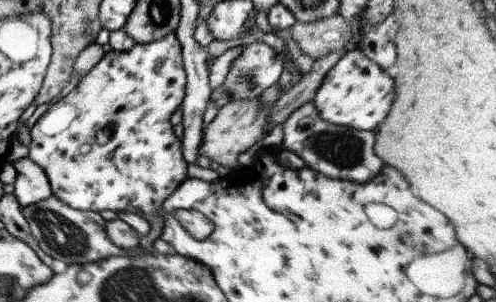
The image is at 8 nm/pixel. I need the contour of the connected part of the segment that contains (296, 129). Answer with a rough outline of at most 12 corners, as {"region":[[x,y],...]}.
{"region":[[311,101],[281,124],[305,167],[359,185],[384,165],[372,130],[326,123]]}

